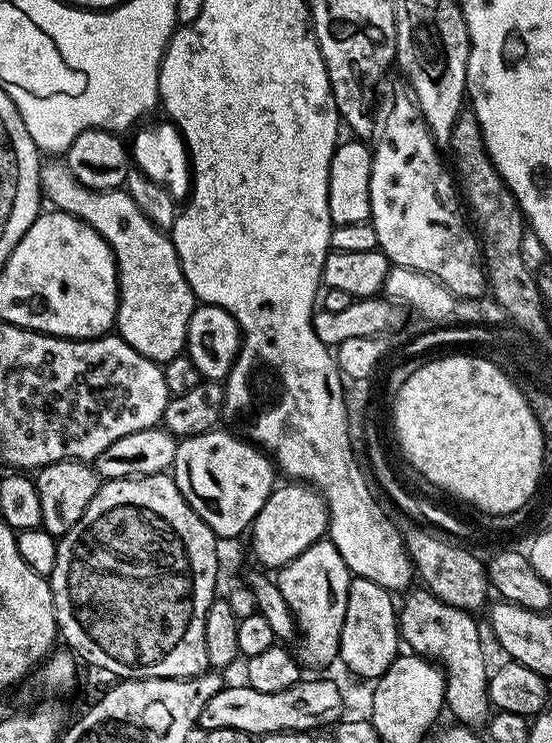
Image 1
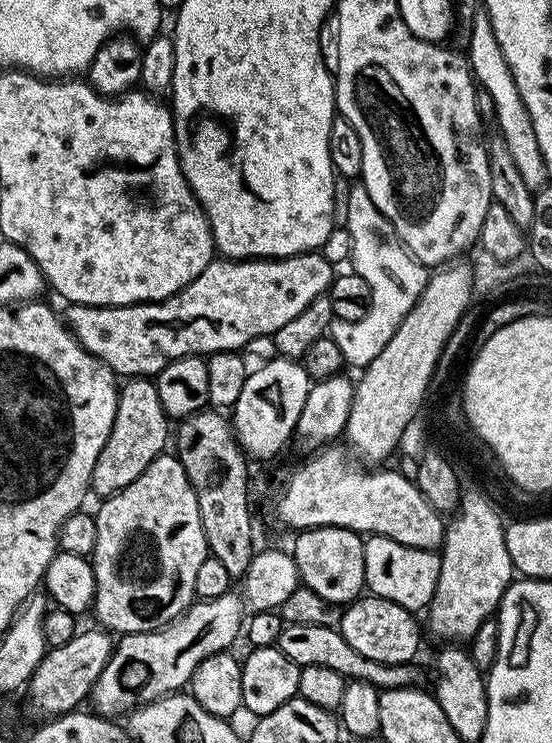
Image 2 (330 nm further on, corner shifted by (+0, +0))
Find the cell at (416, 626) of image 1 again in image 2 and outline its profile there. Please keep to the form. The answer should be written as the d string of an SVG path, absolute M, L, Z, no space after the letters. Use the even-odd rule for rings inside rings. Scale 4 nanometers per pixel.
M369 535L364 541L364 583L367 591L390 602L398 602L398 606L410 613L419 613L419 608L424 610L431 605L439 573L439 551L406 546L385 536Z

